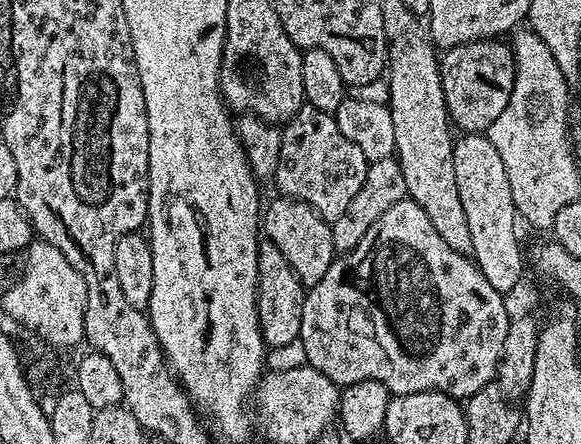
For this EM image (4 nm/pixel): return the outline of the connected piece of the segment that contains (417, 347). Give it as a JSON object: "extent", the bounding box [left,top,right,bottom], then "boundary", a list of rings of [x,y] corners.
{"extent":[300,198,511,402],"boundary":[[[406,198],[395,202],[395,206],[391,206],[391,210],[387,210],[387,214],[383,214],[379,222],[375,222],[375,226],[367,230],[367,234],[363,234],[363,242],[359,242],[355,250],[338,255],[331,262],[327,274],[323,274],[323,278],[319,278],[319,282],[306,291],[300,340],[303,342],[303,350],[307,350],[308,367],[319,370],[319,374],[327,374],[327,378],[331,378],[331,382],[335,385],[344,386],[374,380],[383,382],[383,386],[387,386],[387,390],[393,396],[442,392],[461,402],[471,394],[475,394],[475,390],[483,390],[483,386],[494,383],[497,363],[501,361],[503,341],[507,339],[507,326],[511,319],[511,312],[505,309],[505,300],[503,293],[494,290],[487,282],[487,278],[483,278],[483,274],[472,259],[462,252],[451,250],[451,246],[447,246],[447,242],[439,238],[439,233],[435,230],[435,226],[431,226],[431,221],[427,219],[427,214],[423,214],[422,208],[413,200]]]}

